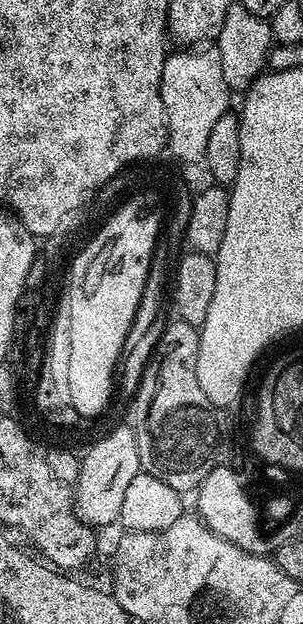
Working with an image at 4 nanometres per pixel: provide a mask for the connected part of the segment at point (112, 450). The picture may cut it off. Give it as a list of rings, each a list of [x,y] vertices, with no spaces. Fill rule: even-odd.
[[[133,427],[114,428],[103,440],[98,440],[86,452],[86,457],[81,457],[78,465],[78,484],[74,488],[74,510],[78,513],[79,519],[91,526],[98,524],[115,523],[120,514],[120,506],[124,506],[124,494],[128,491],[128,485],[132,478],[136,478],[138,467],[138,447],[134,437]]]

